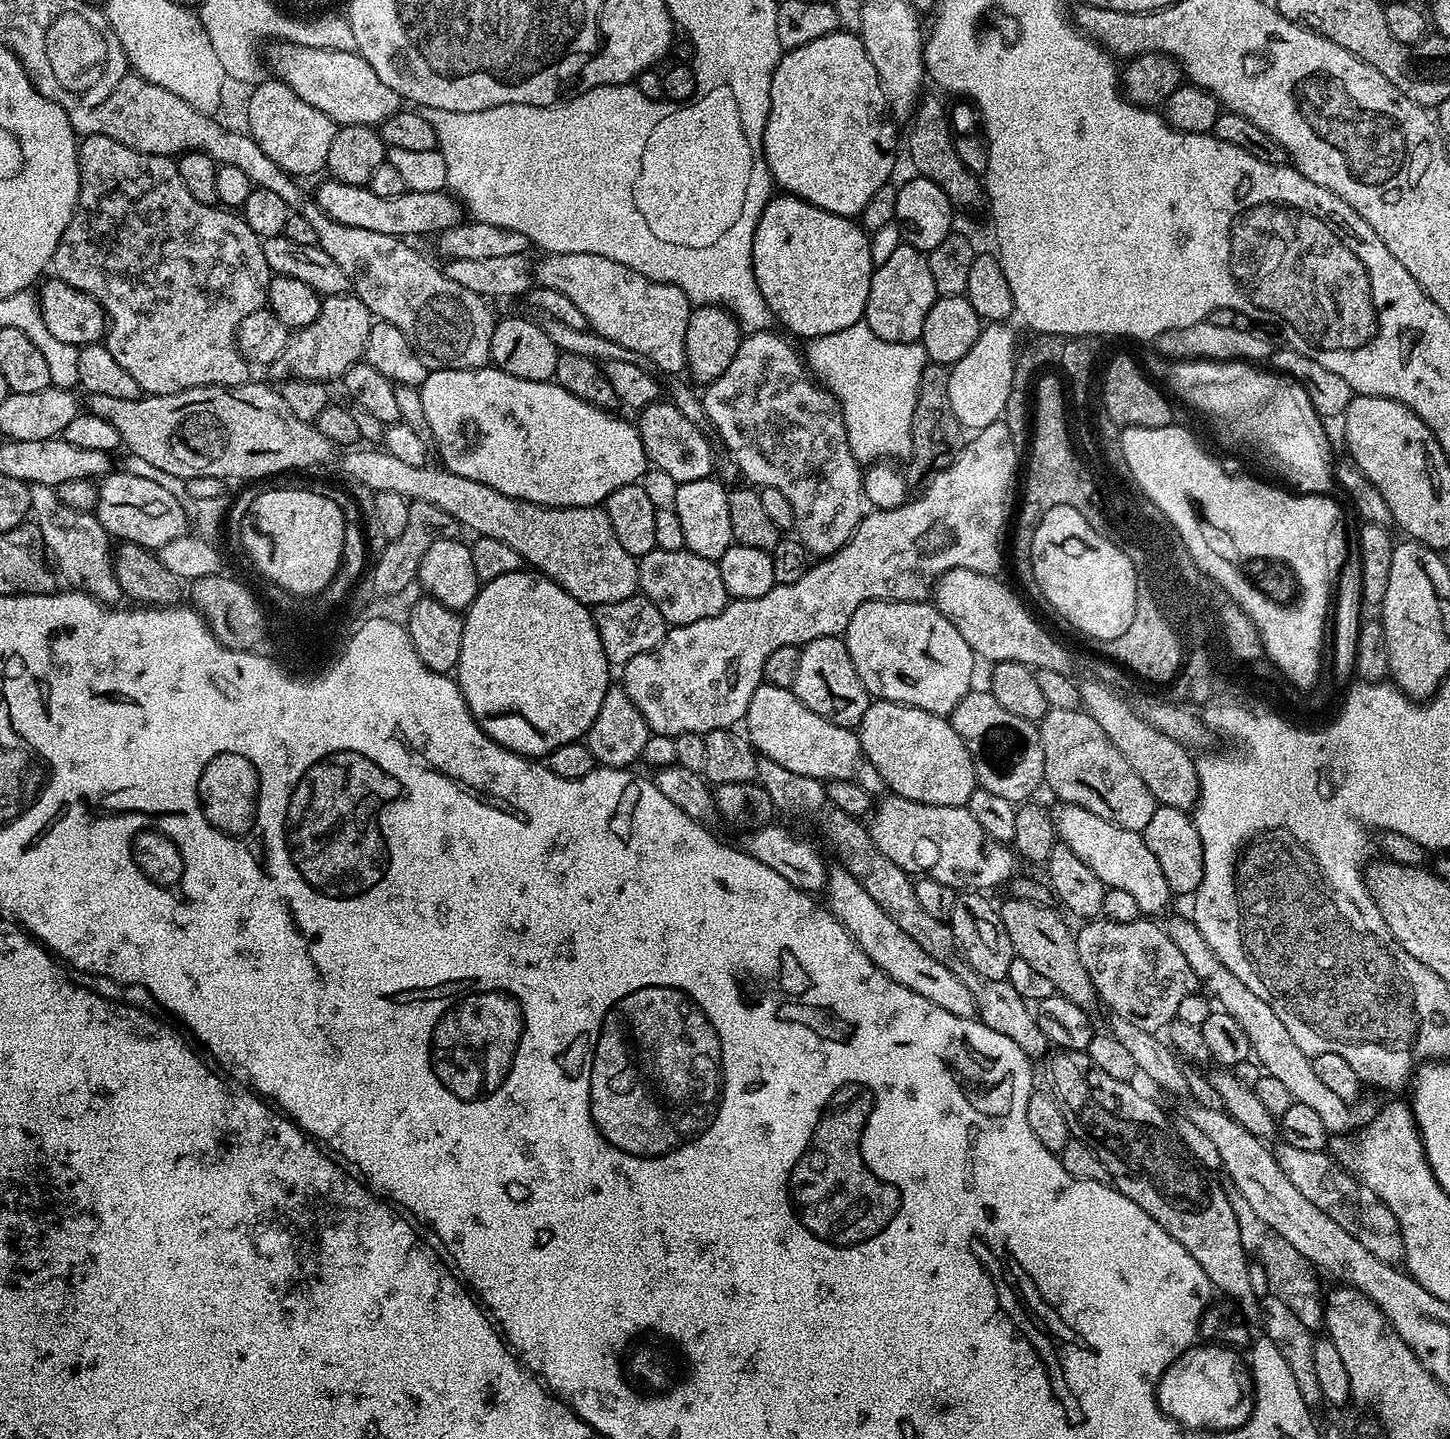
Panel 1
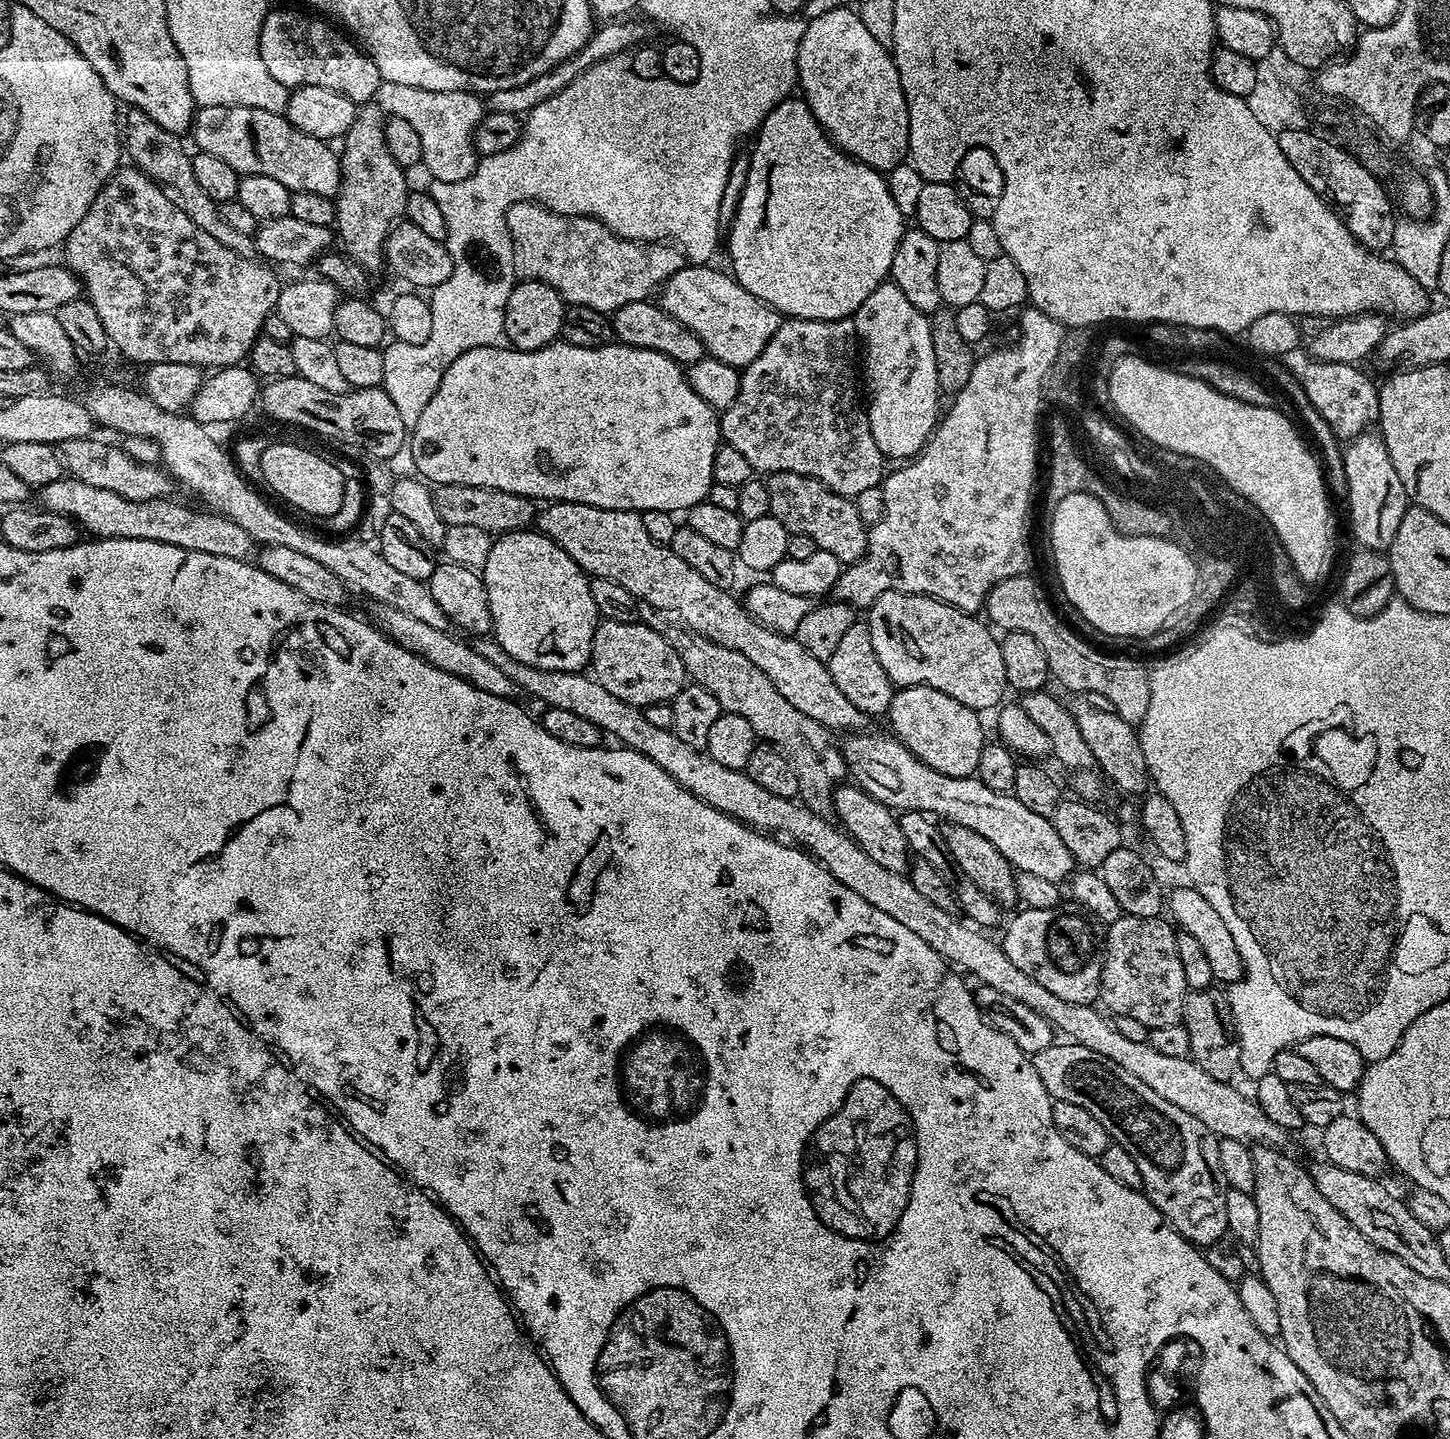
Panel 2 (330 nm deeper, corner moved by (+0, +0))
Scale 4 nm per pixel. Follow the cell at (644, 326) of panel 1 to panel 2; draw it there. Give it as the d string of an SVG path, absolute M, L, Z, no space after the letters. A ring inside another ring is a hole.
M712 266L680 268L660 289L658 303L670 318L678 318L682 326L698 334L707 355L743 370L766 350L766 342L774 338L774 330L782 323L782 316L776 309L754 298L735 276L724 272L715 272Z

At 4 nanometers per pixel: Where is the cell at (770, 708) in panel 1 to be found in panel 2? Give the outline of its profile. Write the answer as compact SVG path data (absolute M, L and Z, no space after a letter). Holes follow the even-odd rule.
M872 731L849 735L845 739L848 741L842 744L847 771L866 794L901 813L918 811L932 818L941 816L941 821L966 826L966 830L982 834L982 838L992 843L994 850L1005 856L1017 873L1038 875L1055 884L1067 881L1073 875L1074 861L1070 850L1066 850L1066 842L1058 838L1058 830L1054 830L1049 817L1034 814L1034 810L1022 806L1014 795L990 790L990 786L975 776L938 774L938 770L923 764L895 736Z

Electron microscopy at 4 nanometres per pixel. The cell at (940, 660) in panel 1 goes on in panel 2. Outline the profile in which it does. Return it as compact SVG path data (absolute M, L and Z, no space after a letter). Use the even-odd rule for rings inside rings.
M883 592L866 616L874 654L878 654L878 662L893 685L925 684L977 710L995 709L1005 699L1009 686L1000 642L992 637L993 629L983 619L976 620L980 618L911 592Z

